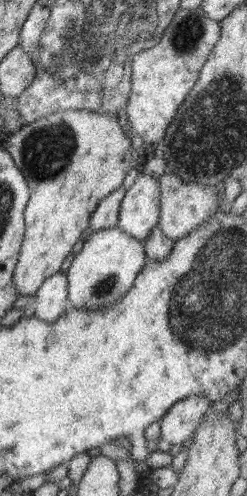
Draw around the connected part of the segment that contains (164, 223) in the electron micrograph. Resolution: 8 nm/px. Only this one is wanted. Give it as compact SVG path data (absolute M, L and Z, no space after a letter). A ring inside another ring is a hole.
M164 172L159 179L160 204L157 227L173 241L190 234L197 226L203 225L208 217L220 211L220 193L208 185L185 183L177 174Z

